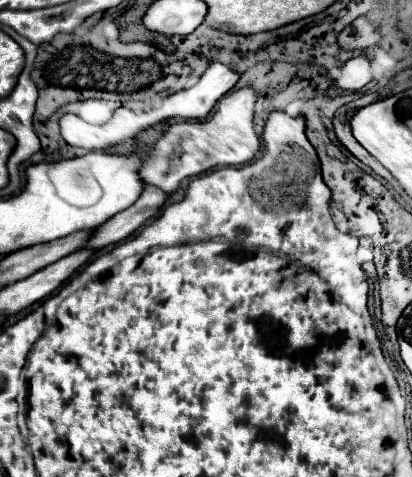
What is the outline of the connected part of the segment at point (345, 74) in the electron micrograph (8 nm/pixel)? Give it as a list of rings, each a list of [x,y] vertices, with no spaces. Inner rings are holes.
[[[360,55],[360,57],[350,59],[342,69],[338,69],[338,79],[334,81],[334,85],[338,89],[358,91],[366,83],[370,83],[370,81],[372,81],[372,63],[370,63],[370,57]]]

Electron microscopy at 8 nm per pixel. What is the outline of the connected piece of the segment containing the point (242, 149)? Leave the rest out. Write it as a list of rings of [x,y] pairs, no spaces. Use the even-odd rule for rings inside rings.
[[[242,87],[226,93],[220,99],[210,121],[184,121],[170,125],[170,129],[152,147],[152,155],[142,167],[144,183],[156,185],[166,193],[174,193],[188,177],[196,177],[220,165],[242,165],[252,161],[260,147],[260,139],[252,121],[256,99],[258,91],[254,87]]]

